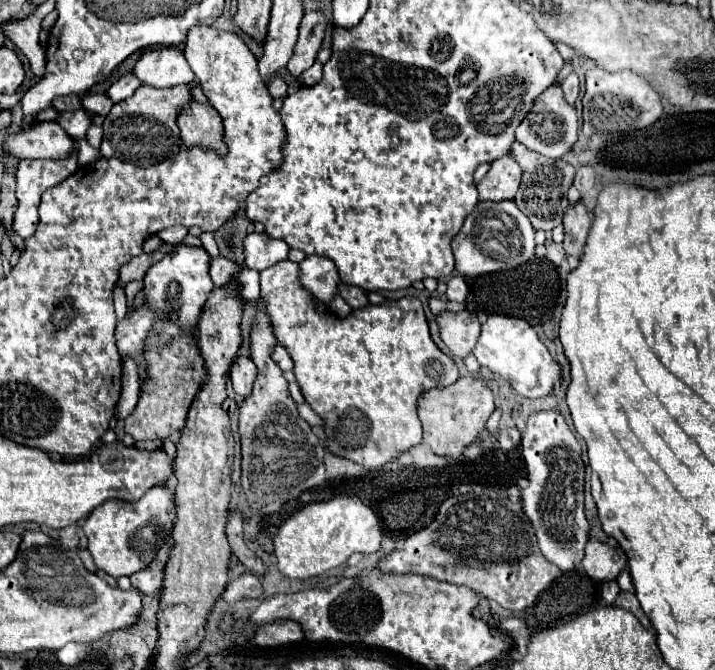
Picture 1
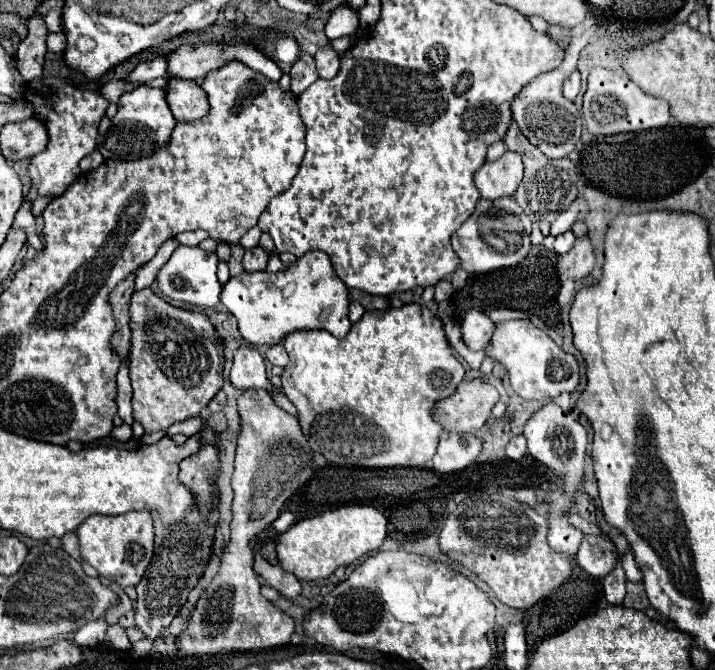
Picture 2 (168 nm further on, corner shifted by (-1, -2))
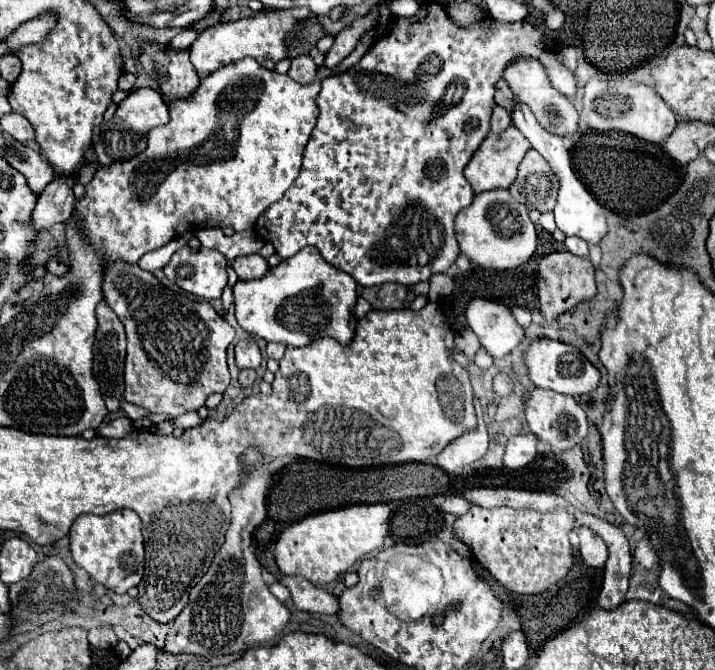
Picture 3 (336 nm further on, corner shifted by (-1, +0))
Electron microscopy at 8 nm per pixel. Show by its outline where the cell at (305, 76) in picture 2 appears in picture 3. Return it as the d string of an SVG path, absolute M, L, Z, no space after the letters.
M301 55L301 57L291 61L291 67L289 67L287 75L293 81L297 81L299 85L311 85L317 77L317 65L309 55Z

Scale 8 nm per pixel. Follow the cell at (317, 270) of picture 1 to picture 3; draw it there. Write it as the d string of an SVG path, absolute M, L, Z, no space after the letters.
M315 247L301 249L295 257L271 267L261 279L237 281L233 287L237 323L263 341L285 343L287 347L303 347L319 337L333 337L341 345L353 339L357 283L347 273L329 265Z

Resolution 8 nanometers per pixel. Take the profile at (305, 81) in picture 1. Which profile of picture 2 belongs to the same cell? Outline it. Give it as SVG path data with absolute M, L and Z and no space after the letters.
M325 45L323 49L317 51L315 63L317 63L317 73L321 79L331 79L333 75L337 75L339 57L341 57L341 53L337 53L331 45Z

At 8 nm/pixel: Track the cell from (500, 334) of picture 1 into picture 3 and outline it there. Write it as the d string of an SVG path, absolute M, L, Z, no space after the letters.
M535 339L531 341L531 345L523 351L523 361L527 365L527 373L529 373L529 381L535 387L541 389L551 389L557 393L565 393L565 395L583 395L593 391L599 385L599 371L581 355L581 351L573 345L555 341L555 339Z

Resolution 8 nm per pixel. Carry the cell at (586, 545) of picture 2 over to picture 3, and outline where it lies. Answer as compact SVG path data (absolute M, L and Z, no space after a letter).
M581 527L579 529L579 553L581 559L587 567L591 569L601 569L607 561L607 545L603 543L603 539L599 539L589 527Z

